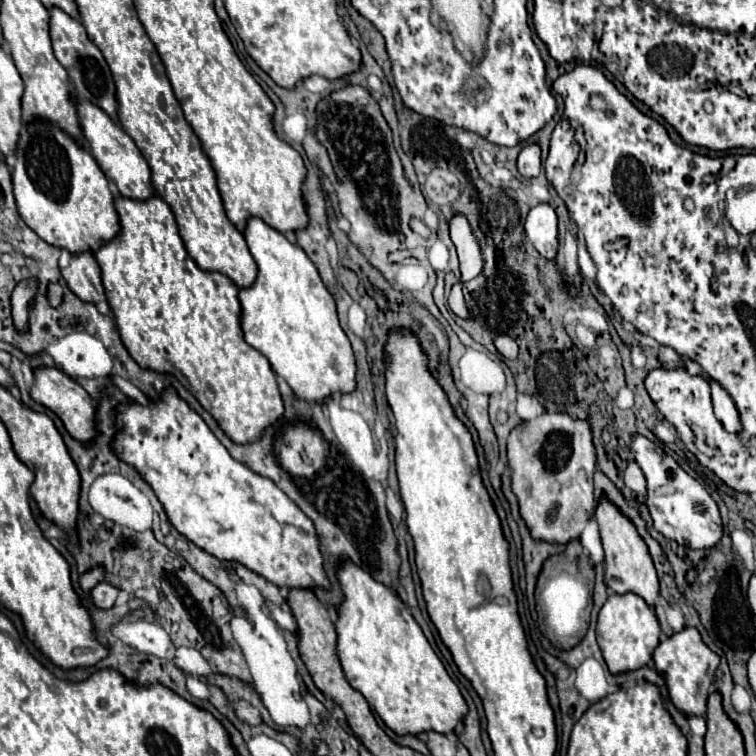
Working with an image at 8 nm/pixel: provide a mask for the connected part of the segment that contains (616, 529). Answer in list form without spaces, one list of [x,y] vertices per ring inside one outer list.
[[[601,500],[601,504],[597,506],[597,512],[595,512],[595,518],[599,522],[599,532],[601,532],[601,540],[603,540],[603,548],[605,548],[605,580],[609,580],[609,582],[605,582],[607,588],[613,594],[633,592],[633,594],[641,596],[653,608],[655,600],[659,596],[659,578],[657,578],[653,560],[647,552],[647,546],[643,544],[635,526],[609,500]]]

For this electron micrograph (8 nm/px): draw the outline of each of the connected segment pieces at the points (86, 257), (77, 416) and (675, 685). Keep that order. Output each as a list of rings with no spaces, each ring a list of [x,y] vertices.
[[[79,252],[71,254],[71,260],[65,268],[59,268],[63,280],[71,288],[73,294],[77,294],[85,302],[101,302],[103,296],[103,284],[99,280],[99,264],[95,264],[95,258],[91,252]]]
[[[39,366],[33,370],[33,388],[31,388],[31,398],[49,410],[53,410],[65,424],[67,432],[79,440],[79,442],[91,442],[95,438],[95,406],[91,402],[91,396],[71,378],[67,376],[61,368],[49,368],[49,366]]]
[[[685,628],[679,634],[665,638],[657,646],[653,654],[653,662],[657,672],[665,678],[665,684],[675,708],[685,716],[705,716],[707,696],[715,680],[715,668],[719,666],[719,656],[703,644],[699,632],[695,628]]]

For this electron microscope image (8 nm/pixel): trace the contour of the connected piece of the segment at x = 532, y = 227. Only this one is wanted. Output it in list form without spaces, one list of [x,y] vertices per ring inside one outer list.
[[[537,204],[529,210],[525,218],[525,234],[535,246],[535,250],[545,258],[555,258],[557,254],[557,216],[549,204]]]

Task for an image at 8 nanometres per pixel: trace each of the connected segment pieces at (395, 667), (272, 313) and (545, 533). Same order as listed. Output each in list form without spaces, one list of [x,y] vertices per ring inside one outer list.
[[[341,558],[341,562],[337,564],[337,580],[343,592],[343,602],[337,608],[335,620],[337,656],[341,660],[347,682],[365,696],[365,700],[373,706],[381,720],[397,734],[417,736],[429,730],[441,734],[453,732],[457,722],[463,720],[467,704],[403,600],[389,586],[377,582],[369,572],[365,572],[349,558]]]
[[[251,216],[243,236],[257,262],[255,282],[249,288],[241,288],[237,296],[245,342],[271,362],[271,368],[285,378],[301,400],[319,402],[335,394],[351,392],[355,388],[355,358],[339,326],[335,300],[325,288],[315,264],[301,246],[293,244],[261,218]]]
[[[541,414],[533,420],[515,426],[507,438],[507,460],[511,468],[511,490],[519,500],[519,514],[529,528],[533,540],[549,544],[567,544],[577,540],[593,510],[593,470],[595,446],[587,420],[575,420],[567,414]]]

